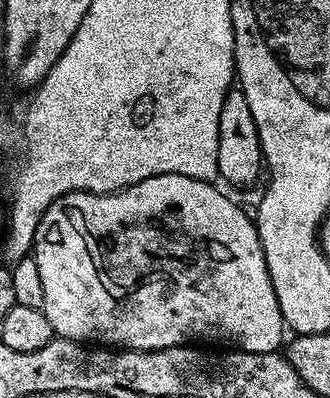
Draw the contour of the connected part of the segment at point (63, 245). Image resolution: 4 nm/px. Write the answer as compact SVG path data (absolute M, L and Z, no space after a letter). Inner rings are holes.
M167 173L166 175L158 175L150 179L142 179L142 183L131 185L129 189L119 189L117 193L66 193L61 197L56 197L50 207L46 207L46 211L42 215L42 219L36 228L36 244L34 246L34 256L38 263L38 271L42 275L42 287L44 288L46 299L44 300L44 314L46 319L50 319L50 327L53 334L57 338L74 341L77 343L99 343L104 347L119 347L121 349L169 349L175 345L192 345L200 343L205 337L208 341L233 341L233 346L239 347L245 353L275 353L281 348L282 342L285 340L286 326L284 324L284 316L278 307L278 299L274 295L274 287L270 279L270 271L266 267L266 255L262 251L262 243L260 236L256 230L256 222L251 216L248 217L227 197L224 193L216 190L215 184L207 181L199 181L198 179L190 179L186 175L178 175L177 173Z

